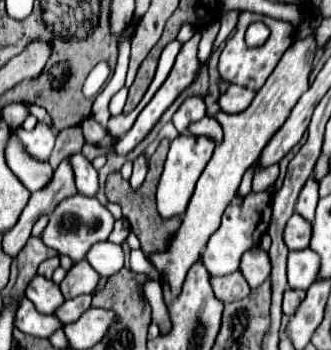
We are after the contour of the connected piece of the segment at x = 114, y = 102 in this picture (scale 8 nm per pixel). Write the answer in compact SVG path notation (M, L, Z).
M122 87L122 89L120 89L120 91L110 99L110 113L112 113L112 115L118 115L118 113L124 109L126 95L128 95L128 89Z

